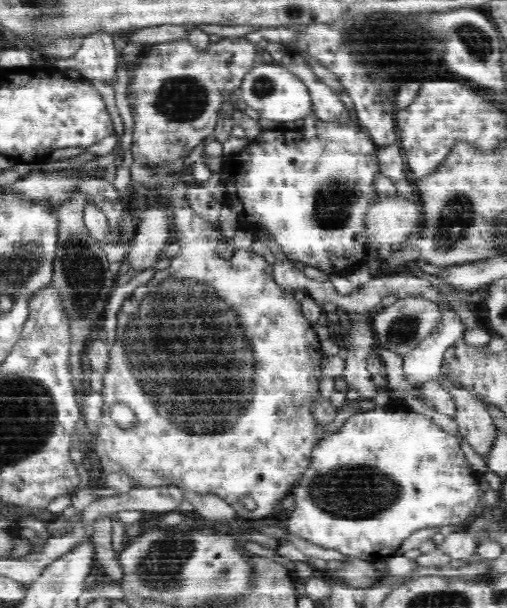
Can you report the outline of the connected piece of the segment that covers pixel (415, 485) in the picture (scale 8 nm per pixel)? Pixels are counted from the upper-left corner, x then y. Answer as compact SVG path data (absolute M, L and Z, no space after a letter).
M373 408L362 412L358 410L351 415L337 431L328 436L324 436L312 451L312 460L302 474L302 478L292 490L295 506L289 510L288 518L286 518L287 533L304 538L304 540L313 542L324 548L332 548L338 550L348 557L358 557L362 560L367 560L378 566L381 566L383 560L391 555L398 554L398 548L402 546L402 542L411 534L420 529L442 527L442 526L460 526L472 518L478 511L480 497L484 495L484 491L480 489L480 484L474 477L474 471L470 463L468 463L460 442L456 435L445 432L441 427L438 427L432 419L424 414L414 414L414 412L400 412L400 410L386 410L386 408Z

